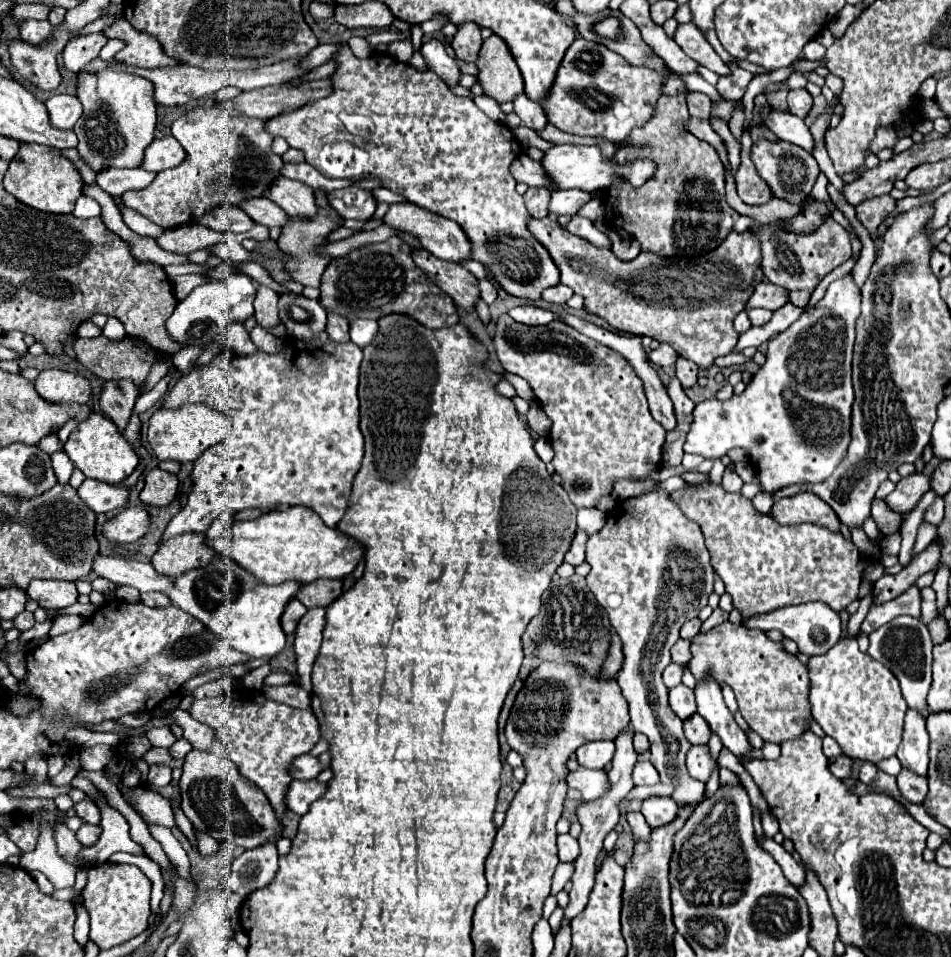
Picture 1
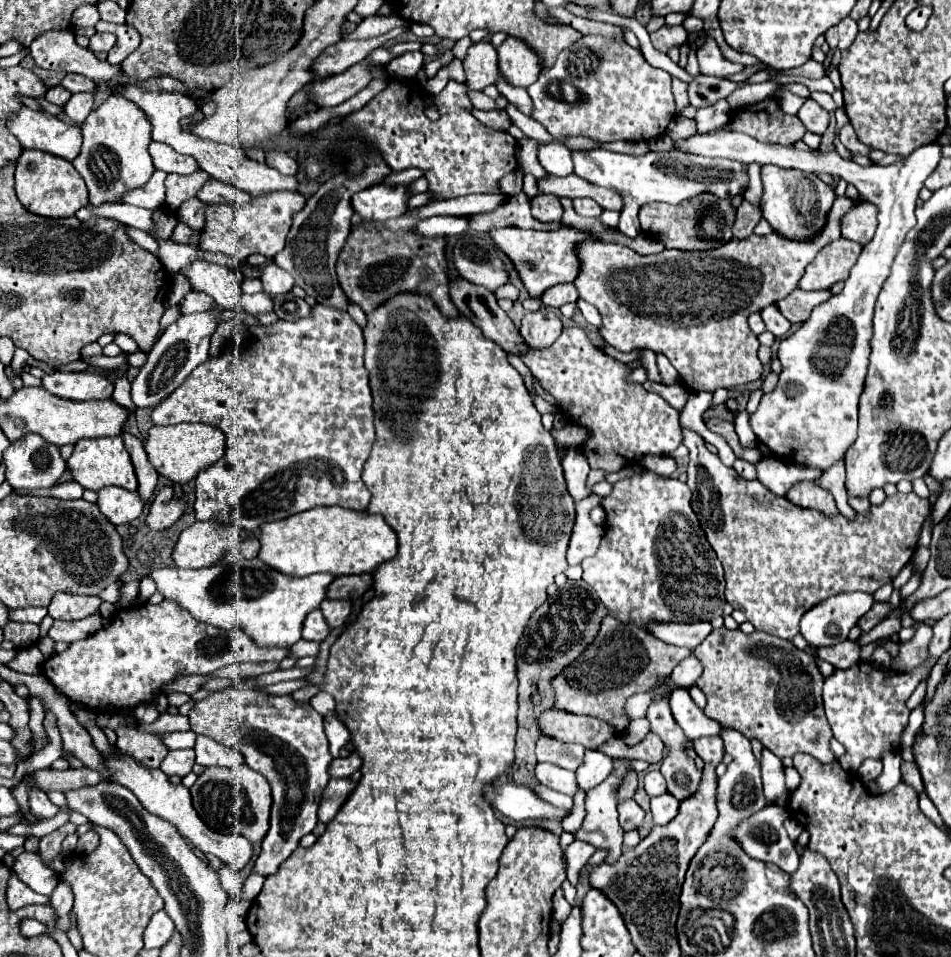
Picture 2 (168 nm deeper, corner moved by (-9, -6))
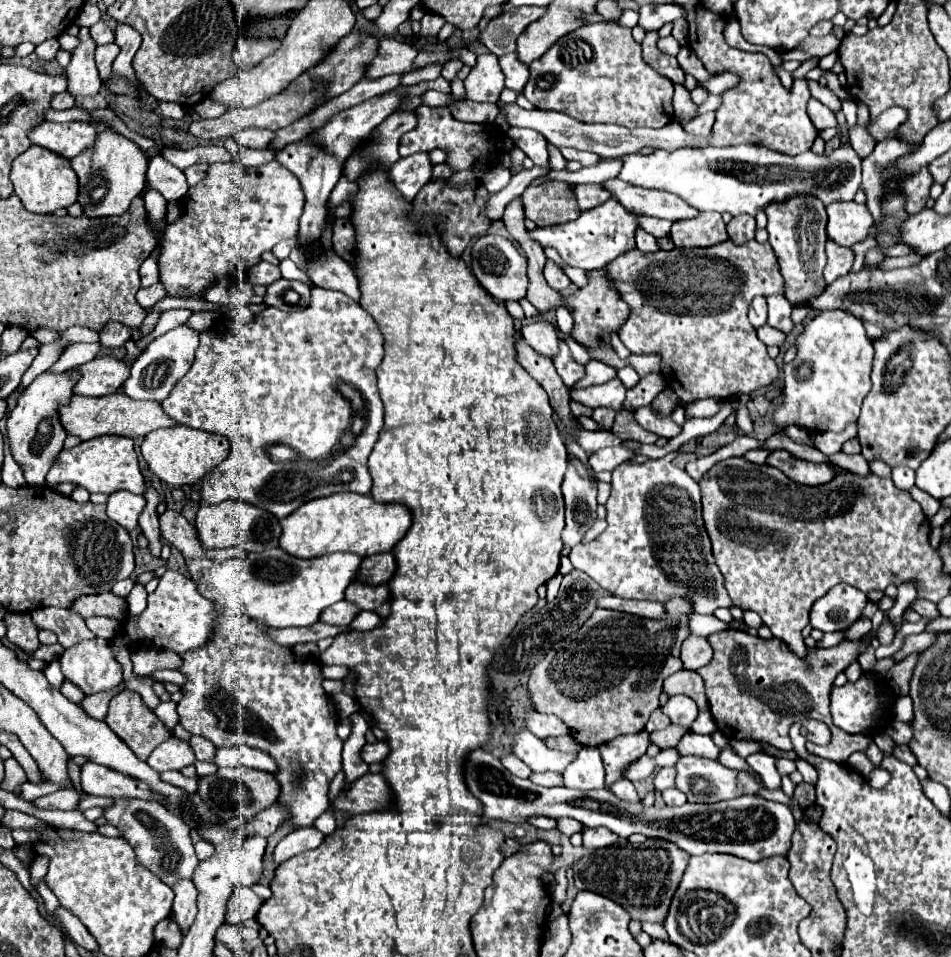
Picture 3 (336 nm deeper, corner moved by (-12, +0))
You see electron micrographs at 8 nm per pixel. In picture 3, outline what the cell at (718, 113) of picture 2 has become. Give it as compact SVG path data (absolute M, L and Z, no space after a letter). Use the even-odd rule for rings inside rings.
M710 111L710 113L704 113L704 115L694 117L694 119L688 121L684 127L688 129L688 133L692 133L692 135L696 135L696 137L706 137L706 135L712 131L714 119L716 119L716 113Z

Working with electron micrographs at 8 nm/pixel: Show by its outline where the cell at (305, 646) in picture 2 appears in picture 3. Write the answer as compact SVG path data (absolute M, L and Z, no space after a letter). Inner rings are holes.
M361 611L349 625L350 631L369 631L382 623L382 619L374 611Z

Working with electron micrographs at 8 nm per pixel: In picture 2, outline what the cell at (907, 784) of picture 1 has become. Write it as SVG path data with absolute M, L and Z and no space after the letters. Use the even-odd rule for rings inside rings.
M903 761L903 763L901 763L901 773L903 773L903 781L905 781L907 785L911 785L917 793L923 791L923 779L921 779L919 769L917 769L915 763Z

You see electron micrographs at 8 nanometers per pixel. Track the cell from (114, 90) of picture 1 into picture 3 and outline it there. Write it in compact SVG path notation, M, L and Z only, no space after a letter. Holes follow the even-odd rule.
M108 127L96 135L96 141L90 149L84 149L72 159L72 169L80 179L78 203L84 207L84 215L108 217L124 213L130 207L132 199L140 195L146 183L148 159L132 139Z

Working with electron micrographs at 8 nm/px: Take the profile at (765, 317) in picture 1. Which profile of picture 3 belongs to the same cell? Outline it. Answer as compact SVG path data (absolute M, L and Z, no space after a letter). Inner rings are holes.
M772 295L766 301L768 301L768 325L784 333L790 333L794 327L790 317L790 311L792 311L790 301L784 295Z

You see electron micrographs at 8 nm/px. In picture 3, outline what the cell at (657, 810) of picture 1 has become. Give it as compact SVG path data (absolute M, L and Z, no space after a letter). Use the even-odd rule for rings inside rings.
M666 789L666 791L662 791L662 797L664 797L664 801L666 801L666 805L668 807L672 807L672 805L684 805L686 803L686 797L684 797L684 793L680 793L678 789Z

